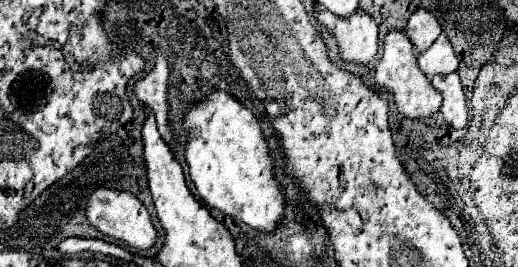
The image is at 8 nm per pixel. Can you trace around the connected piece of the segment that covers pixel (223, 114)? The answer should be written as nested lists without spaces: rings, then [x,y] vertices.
[[[210,90],[206,100],[186,110],[184,126],[190,134],[186,162],[198,196],[210,208],[238,218],[254,230],[272,234],[284,218],[286,200],[282,186],[274,178],[274,162],[258,118],[226,92]]]

